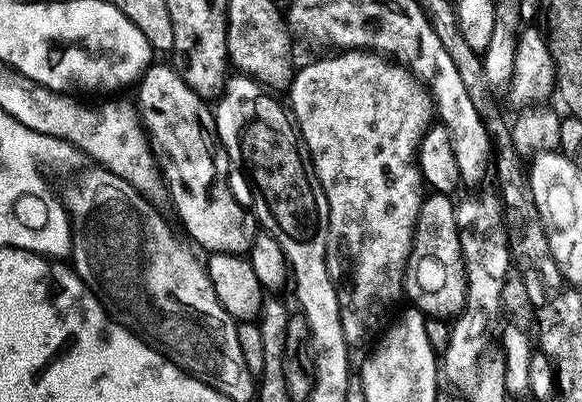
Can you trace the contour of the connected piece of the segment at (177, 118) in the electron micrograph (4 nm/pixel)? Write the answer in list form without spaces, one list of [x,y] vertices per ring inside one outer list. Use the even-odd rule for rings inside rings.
[[[148,66],[137,83],[137,106],[143,126],[151,140],[155,162],[159,164],[162,182],[171,190],[171,203],[175,206],[188,237],[197,246],[204,247],[204,252],[207,253],[246,256],[257,234],[257,220],[246,206],[243,208],[235,200],[235,195],[231,192],[231,183],[227,180],[229,156],[215,131],[215,112],[209,106],[208,100],[202,99],[185,82],[182,74],[174,66],[171,67]]]

